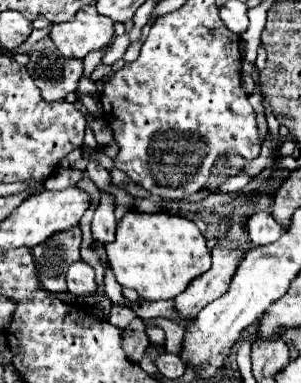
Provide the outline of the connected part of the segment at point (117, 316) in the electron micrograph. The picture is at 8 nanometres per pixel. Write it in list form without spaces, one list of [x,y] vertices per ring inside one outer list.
[[[112,305],[110,309],[110,315],[108,315],[108,321],[112,325],[116,325],[118,329],[126,329],[130,325],[130,321],[134,321],[138,315],[132,307],[126,307],[126,305]]]

